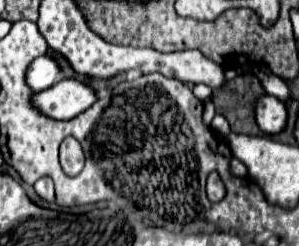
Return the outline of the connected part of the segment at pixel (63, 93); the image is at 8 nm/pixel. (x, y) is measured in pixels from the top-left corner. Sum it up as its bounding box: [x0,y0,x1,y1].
[33,79,96,121]

